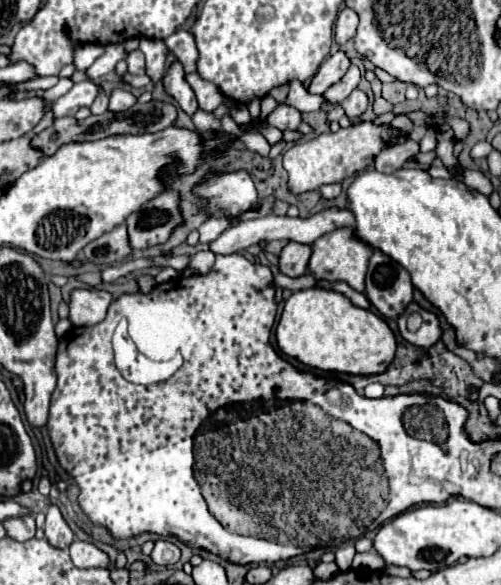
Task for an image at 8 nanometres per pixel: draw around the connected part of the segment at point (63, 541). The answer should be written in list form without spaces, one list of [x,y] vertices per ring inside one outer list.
[[[57,505],[49,507],[43,531],[45,531],[47,541],[57,549],[67,549],[73,543],[73,531],[65,523],[65,519],[61,517],[61,511]]]

